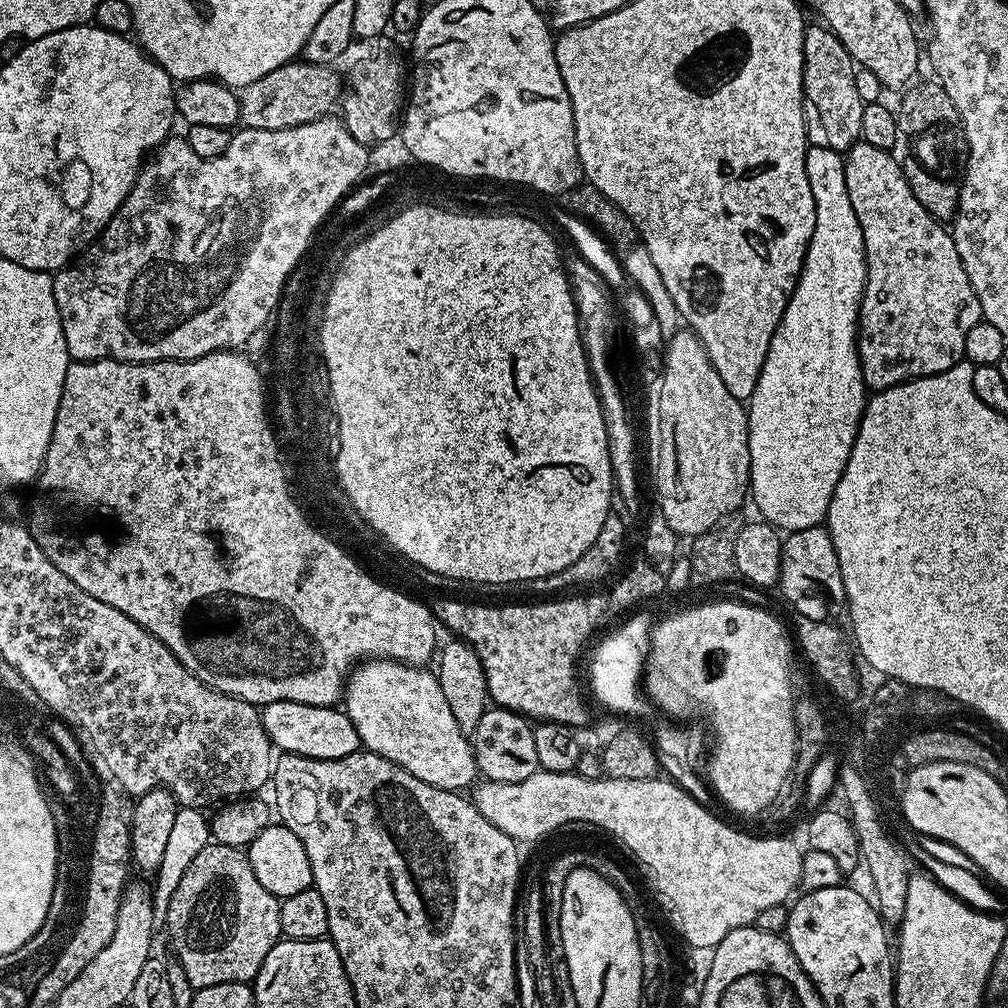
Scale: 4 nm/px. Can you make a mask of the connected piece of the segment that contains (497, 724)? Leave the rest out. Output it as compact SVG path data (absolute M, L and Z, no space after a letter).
M489 707L478 722L478 730L471 733L472 753L476 755L476 767L484 780L509 784L530 778L540 768L534 746L533 725L523 716L508 708Z

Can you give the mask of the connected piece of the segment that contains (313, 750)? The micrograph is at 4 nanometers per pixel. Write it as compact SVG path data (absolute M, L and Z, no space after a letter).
M270 702L263 705L260 717L273 749L281 753L293 752L315 760L337 760L361 751L358 730L348 713L339 707L310 706L302 702Z

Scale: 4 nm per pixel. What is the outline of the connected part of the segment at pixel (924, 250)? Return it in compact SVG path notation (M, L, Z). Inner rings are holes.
M858 142L854 147L849 148L844 156L844 173L846 174L846 194L850 194L850 206L854 206L858 226L862 226L864 261L868 267L864 293L860 299L860 318L856 334L856 352L860 356L862 378L865 385L869 389L879 390L895 384L904 384L908 380L917 380L920 376L933 376L942 374L942 370L950 370L950 366L954 366L964 359L966 334L970 334L970 329L981 323L982 320L978 294L974 294L974 286L970 286L970 278L966 278L966 270L962 266L962 258L958 258L958 250L952 241L951 231L941 221L935 220L926 210L926 206L922 206L922 202L918 202L918 198L914 198L914 190L910 190L910 186L906 182L902 164L893 158L891 152L878 150L878 146Z

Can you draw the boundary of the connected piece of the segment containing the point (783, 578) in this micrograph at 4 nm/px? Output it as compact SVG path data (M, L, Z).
M808 527L804 531L789 533L780 545L780 579L778 589L793 604L796 610L809 614L820 614L824 600L843 609L846 590L842 582L842 570L838 566L838 554L834 550L827 527Z

